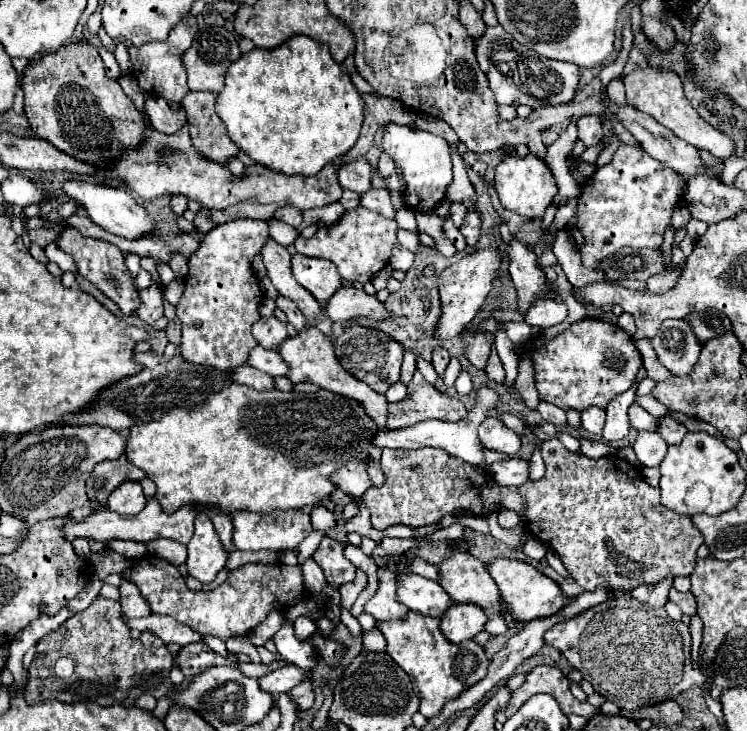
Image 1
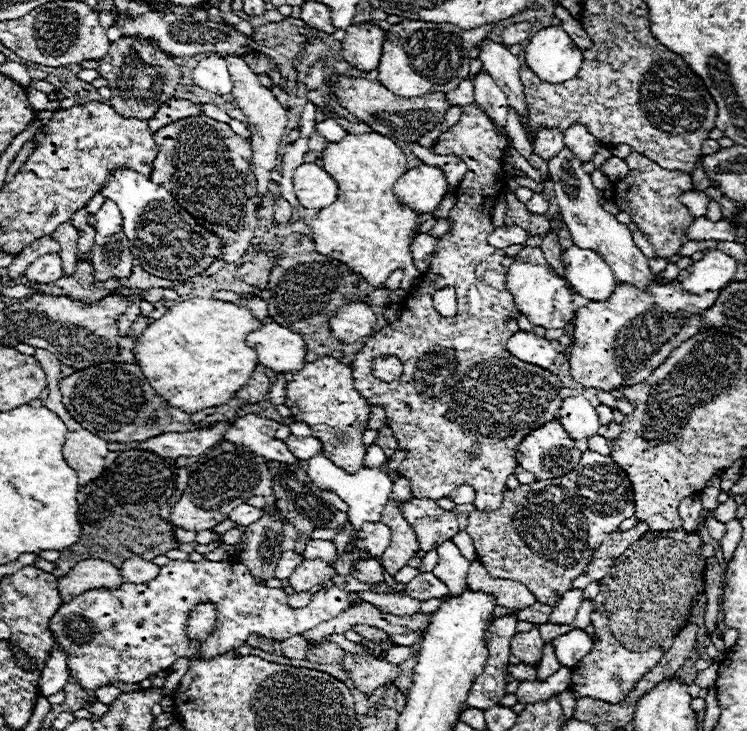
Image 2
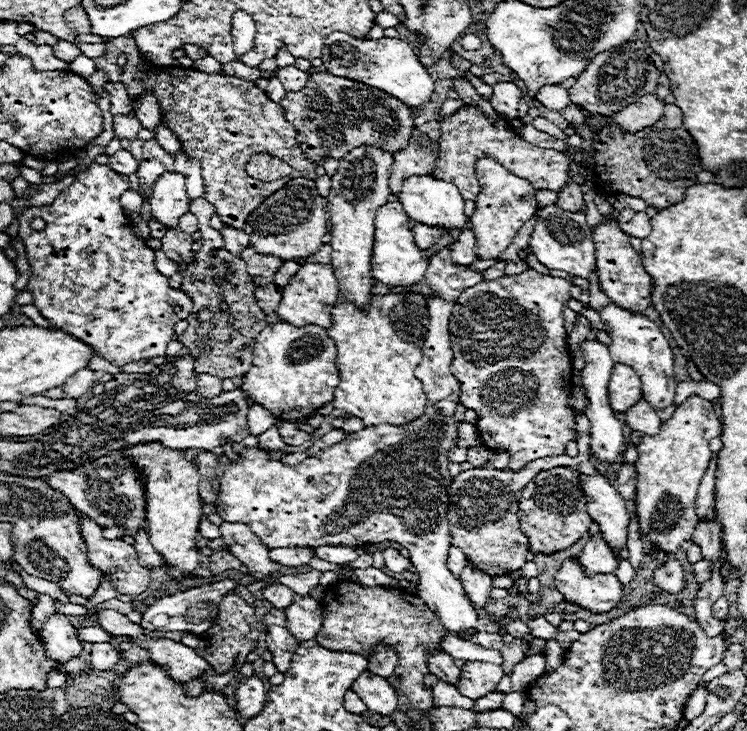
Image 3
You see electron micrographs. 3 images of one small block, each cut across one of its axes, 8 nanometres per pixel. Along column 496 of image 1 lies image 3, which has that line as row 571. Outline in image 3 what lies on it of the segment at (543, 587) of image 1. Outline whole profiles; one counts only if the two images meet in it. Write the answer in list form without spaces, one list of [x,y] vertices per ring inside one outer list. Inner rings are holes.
[[[578,558],[566,560],[556,572],[556,588],[568,602],[594,614],[610,612],[622,600],[622,584],[614,574],[588,576]]]

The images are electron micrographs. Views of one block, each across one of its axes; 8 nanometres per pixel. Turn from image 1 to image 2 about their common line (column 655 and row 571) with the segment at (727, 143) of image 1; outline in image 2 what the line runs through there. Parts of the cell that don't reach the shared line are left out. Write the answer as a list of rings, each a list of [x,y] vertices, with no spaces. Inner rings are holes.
[[[80,560],[80,564],[70,568],[68,574],[58,580],[58,592],[60,592],[60,600],[66,604],[84,590],[118,588],[120,584],[122,584],[120,572],[110,562]]]

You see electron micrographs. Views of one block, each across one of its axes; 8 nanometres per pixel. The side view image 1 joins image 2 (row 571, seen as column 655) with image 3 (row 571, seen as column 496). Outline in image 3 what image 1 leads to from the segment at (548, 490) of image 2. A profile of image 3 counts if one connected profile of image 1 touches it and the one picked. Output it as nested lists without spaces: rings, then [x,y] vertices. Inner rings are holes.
[[[586,450],[586,454],[580,454],[576,458],[570,456],[554,456],[548,460],[536,460],[534,464],[524,466],[520,472],[512,470],[490,470],[490,468],[472,468],[466,472],[460,472],[452,484],[450,484],[450,508],[448,508],[448,520],[450,520],[450,536],[452,546],[462,548],[468,562],[478,566],[490,576],[502,576],[508,572],[518,570],[526,562],[526,552],[530,548],[530,542],[526,534],[520,530],[518,520],[518,500],[524,484],[528,484],[536,472],[556,468],[556,466],[570,466],[576,468],[582,474],[594,472],[592,456]]]

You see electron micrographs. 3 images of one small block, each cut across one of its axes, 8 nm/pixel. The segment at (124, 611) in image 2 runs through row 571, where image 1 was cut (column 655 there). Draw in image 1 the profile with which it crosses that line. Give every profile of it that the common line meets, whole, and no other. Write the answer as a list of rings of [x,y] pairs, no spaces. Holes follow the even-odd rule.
[[[622,144],[612,162],[598,168],[594,176],[584,182],[578,198],[578,212],[566,226],[582,254],[582,266],[596,270],[604,258],[624,246],[660,248],[662,232],[670,224],[672,208],[682,204],[682,188],[686,188],[686,184],[678,180],[674,170],[650,158],[642,148]]]

